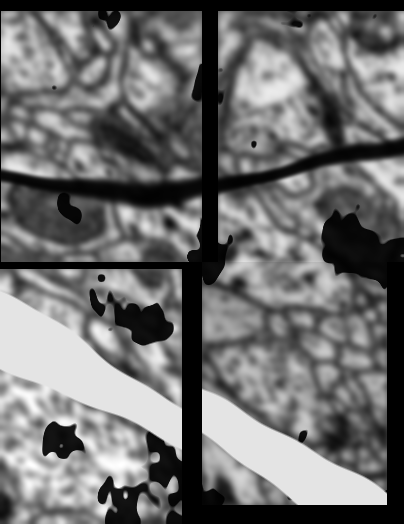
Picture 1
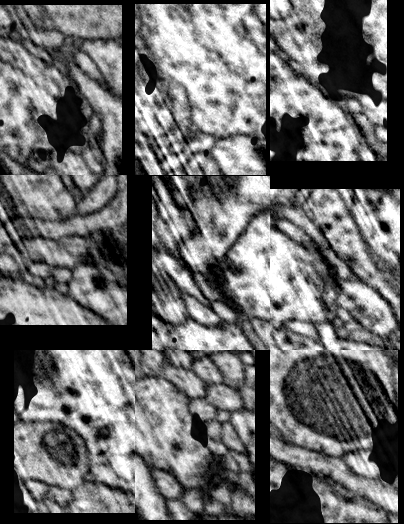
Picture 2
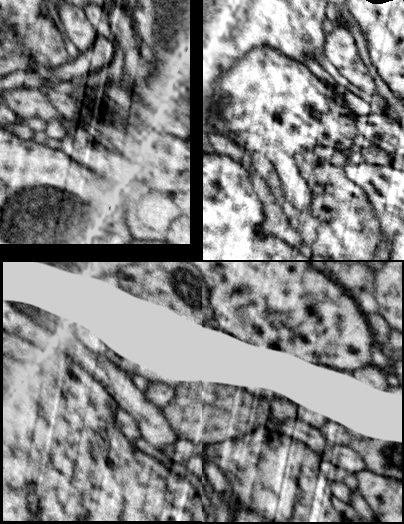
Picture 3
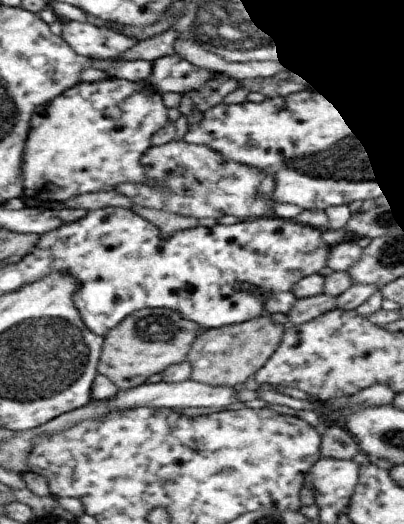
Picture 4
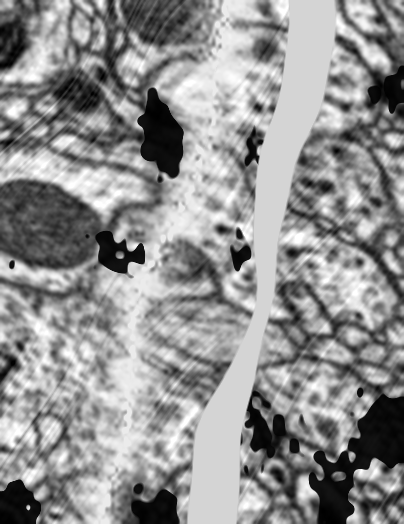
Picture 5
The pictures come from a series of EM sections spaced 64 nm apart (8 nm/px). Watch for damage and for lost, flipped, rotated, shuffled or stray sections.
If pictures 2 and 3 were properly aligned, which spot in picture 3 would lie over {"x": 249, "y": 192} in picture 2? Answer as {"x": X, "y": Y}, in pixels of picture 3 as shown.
{"x": 248, "y": 21}

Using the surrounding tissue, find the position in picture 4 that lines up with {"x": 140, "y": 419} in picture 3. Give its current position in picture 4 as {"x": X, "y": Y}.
{"x": 185, "y": 400}

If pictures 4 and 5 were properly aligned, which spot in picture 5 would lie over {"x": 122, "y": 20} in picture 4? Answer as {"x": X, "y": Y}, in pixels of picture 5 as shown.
{"x": 400, "y": 17}

